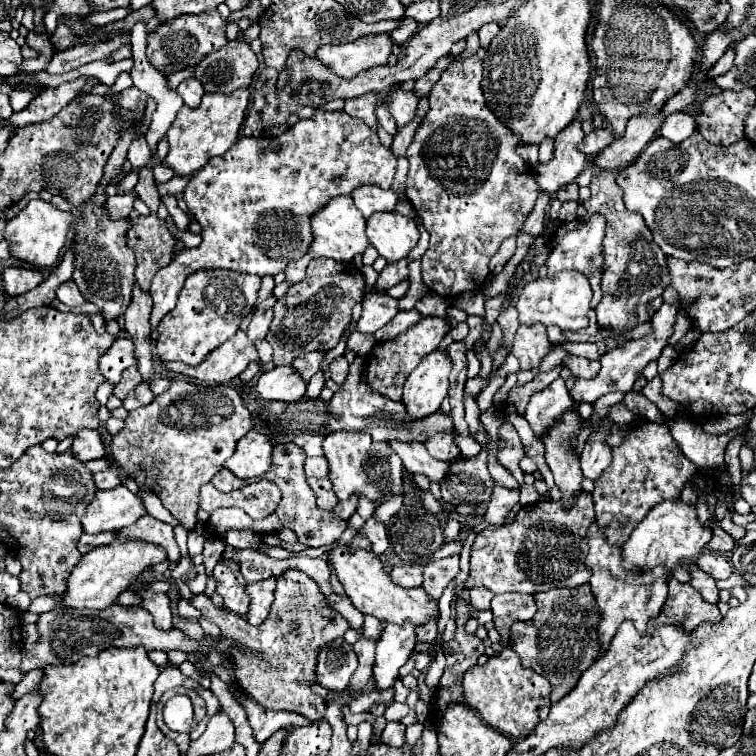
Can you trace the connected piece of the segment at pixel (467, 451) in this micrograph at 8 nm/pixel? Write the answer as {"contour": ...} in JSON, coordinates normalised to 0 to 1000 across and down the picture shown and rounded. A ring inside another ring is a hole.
{"contour":[[[602,575],[602,586],[608,594],[611,602],[618,604],[630,604],[636,597],[636,590],[623,577]]]}

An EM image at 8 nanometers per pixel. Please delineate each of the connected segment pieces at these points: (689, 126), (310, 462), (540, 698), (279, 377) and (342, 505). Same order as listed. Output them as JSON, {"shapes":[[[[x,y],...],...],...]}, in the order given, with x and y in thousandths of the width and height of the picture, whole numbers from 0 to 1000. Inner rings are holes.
{"shapes":[[[[894,148],[886,156],[878,159],[873,169],[873,180],[884,183],[886,188],[902,188],[905,183],[915,180],[921,175],[921,161],[918,153],[910,148]]],[[[407,603],[405,611],[402,611],[402,622],[405,622],[405,630],[434,630],[434,611],[431,606],[413,606]]],[[[667,857],[661,868],[648,870],[640,881],[619,886],[611,907],[616,929],[635,944],[635,950],[661,971],[683,979],[696,976],[728,942],[728,902],[704,884],[693,884],[677,857]]],[[[365,484],[344,495],[339,505],[339,519],[352,532],[392,532],[392,526],[402,526],[405,505],[399,505],[397,495],[386,489],[386,484]]],[[[463,659],[460,664],[447,664],[442,669],[442,680],[450,683],[452,688],[460,688],[471,677],[471,667],[474,667],[474,659]]]]}

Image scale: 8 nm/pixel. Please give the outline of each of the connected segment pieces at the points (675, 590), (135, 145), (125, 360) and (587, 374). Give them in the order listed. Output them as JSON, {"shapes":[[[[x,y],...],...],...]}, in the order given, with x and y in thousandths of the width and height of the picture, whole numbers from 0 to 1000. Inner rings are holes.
{"shapes":[[[[892,767],[886,770],[886,775],[889,775],[886,786],[892,788],[884,788],[873,812],[857,823],[857,836],[862,836],[873,825],[886,825],[886,823],[899,823],[913,833],[918,833],[931,820],[952,823],[955,815],[950,802],[926,791],[926,786],[913,772],[897,772]]],[[[190,180],[180,183],[172,190],[172,196],[169,196],[169,212],[172,212],[175,222],[180,222],[180,225],[185,225],[185,222],[190,222],[190,220],[196,220],[201,214],[201,198],[198,198],[198,193],[196,193]]],[[[153,447],[151,455],[132,471],[132,492],[140,497],[143,505],[156,508],[161,500],[164,487],[177,484],[177,458],[172,447]]],[[[751,468],[743,481],[765,500],[783,500],[794,489],[791,476],[778,476],[778,474],[770,474],[770,471],[762,471],[762,468]]]]}

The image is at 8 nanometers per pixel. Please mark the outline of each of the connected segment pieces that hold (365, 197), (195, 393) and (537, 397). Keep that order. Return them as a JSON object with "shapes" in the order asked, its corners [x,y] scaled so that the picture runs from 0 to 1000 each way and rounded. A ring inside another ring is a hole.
{"shapes":[[[[476,246],[466,254],[466,262],[481,288],[497,280],[521,280],[526,270],[526,257],[521,251],[503,251],[497,246]]],[[[230,503],[217,521],[206,524],[196,537],[175,542],[164,558],[164,569],[146,585],[146,606],[164,622],[164,627],[177,630],[183,643],[201,648],[233,683],[233,688],[249,704],[254,704],[259,701],[262,690],[259,677],[265,643],[278,638],[296,611],[312,598],[315,582],[336,566],[336,548],[325,540],[317,521],[304,511],[262,511],[246,503]]],[[[735,500],[717,519],[704,521],[704,526],[696,537],[693,553],[701,558],[701,563],[709,574],[720,574],[725,569],[725,563],[730,563],[730,558],[735,553],[741,553],[741,548],[751,540],[757,540],[757,526],[749,516],[746,503]]]]}

